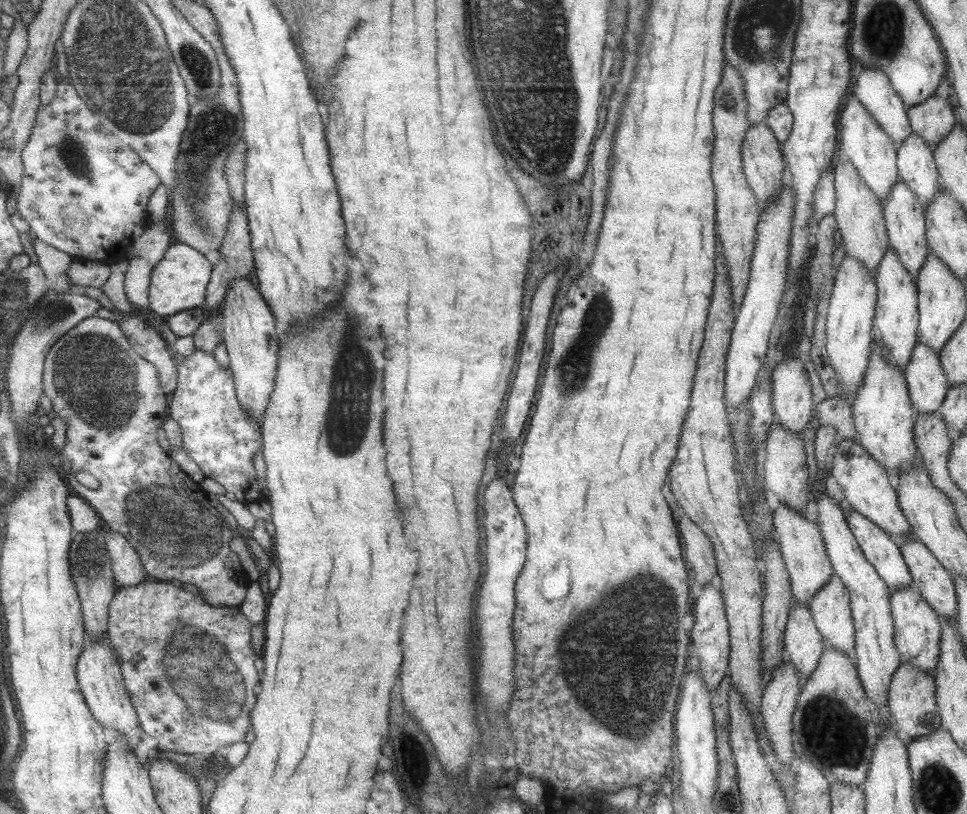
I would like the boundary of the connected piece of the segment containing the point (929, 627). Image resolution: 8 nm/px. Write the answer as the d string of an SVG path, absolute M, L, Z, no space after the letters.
M916 588L899 589L891 594L892 616L896 628L896 650L901 662L908 662L924 672L934 674L937 670L940 657L940 644L942 636L942 618L926 603Z

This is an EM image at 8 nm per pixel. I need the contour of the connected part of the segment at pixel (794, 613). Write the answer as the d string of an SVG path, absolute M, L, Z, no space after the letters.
M793 604L785 630L785 650L804 683L818 666L825 643L809 604Z

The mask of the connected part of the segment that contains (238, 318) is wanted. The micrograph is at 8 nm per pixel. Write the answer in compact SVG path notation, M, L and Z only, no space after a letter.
M250 276L238 277L225 300L222 315L226 324L226 339L232 358L232 369L236 376L238 398L242 407L260 425L266 422L266 413L273 402L278 386L278 371L281 370L280 333L276 328L274 309L262 295L260 286L252 282Z

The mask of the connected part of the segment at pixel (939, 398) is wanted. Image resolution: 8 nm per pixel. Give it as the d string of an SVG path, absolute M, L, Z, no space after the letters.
M918 340L904 372L915 415L938 411L950 386L939 352Z

